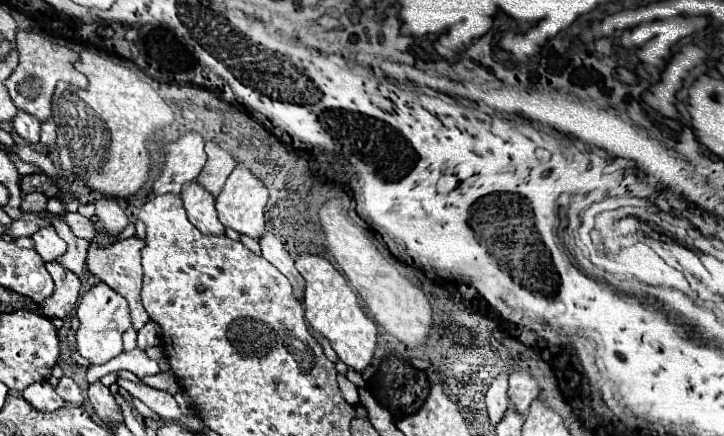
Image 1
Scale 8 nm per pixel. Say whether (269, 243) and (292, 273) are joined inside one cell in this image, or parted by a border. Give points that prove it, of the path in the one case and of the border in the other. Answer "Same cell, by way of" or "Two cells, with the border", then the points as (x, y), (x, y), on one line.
Same cell, by way of (281, 257)

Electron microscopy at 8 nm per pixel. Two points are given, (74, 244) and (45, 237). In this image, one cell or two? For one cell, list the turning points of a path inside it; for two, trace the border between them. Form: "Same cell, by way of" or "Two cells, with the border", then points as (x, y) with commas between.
Two cells, with the border (53, 226), (58, 236), (67, 244), (66, 253), (63, 253), (62, 257), (56, 258), (56, 261)

